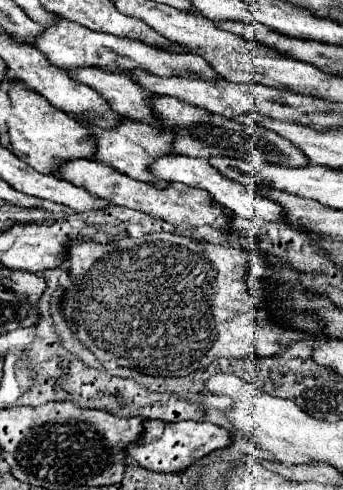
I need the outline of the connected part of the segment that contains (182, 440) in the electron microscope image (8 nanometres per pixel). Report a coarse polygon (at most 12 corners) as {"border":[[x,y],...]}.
{"border":[[146,420],[126,456],[180,474],[232,434],[210,422]]}

